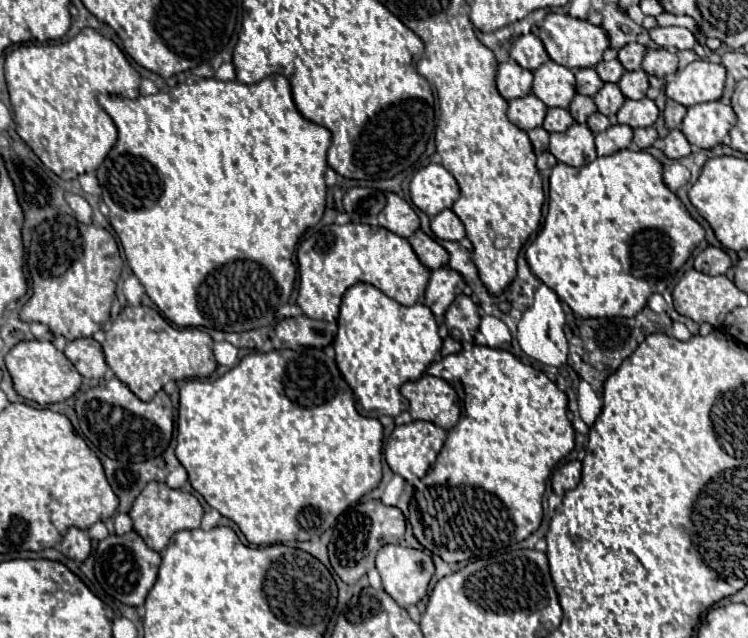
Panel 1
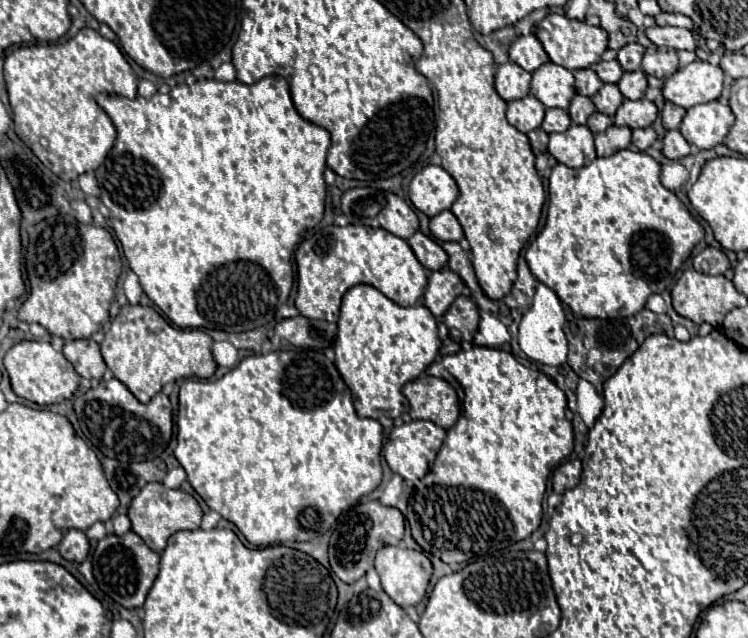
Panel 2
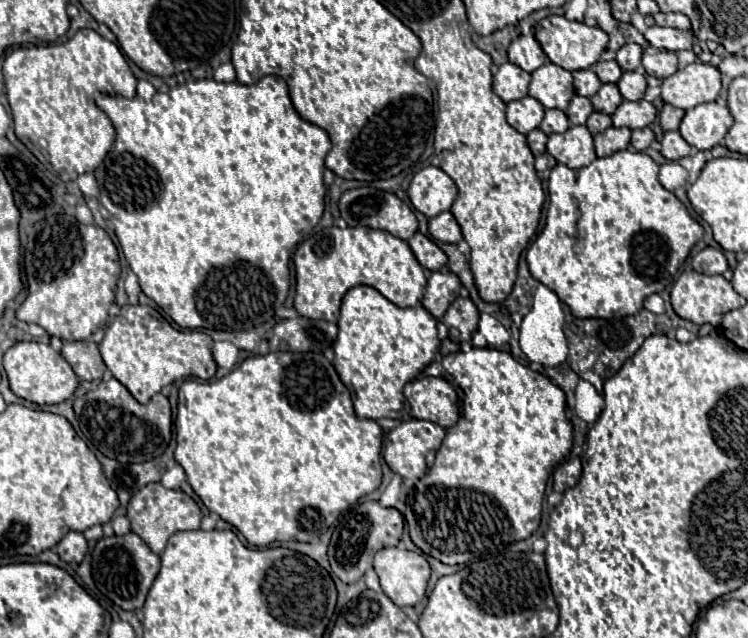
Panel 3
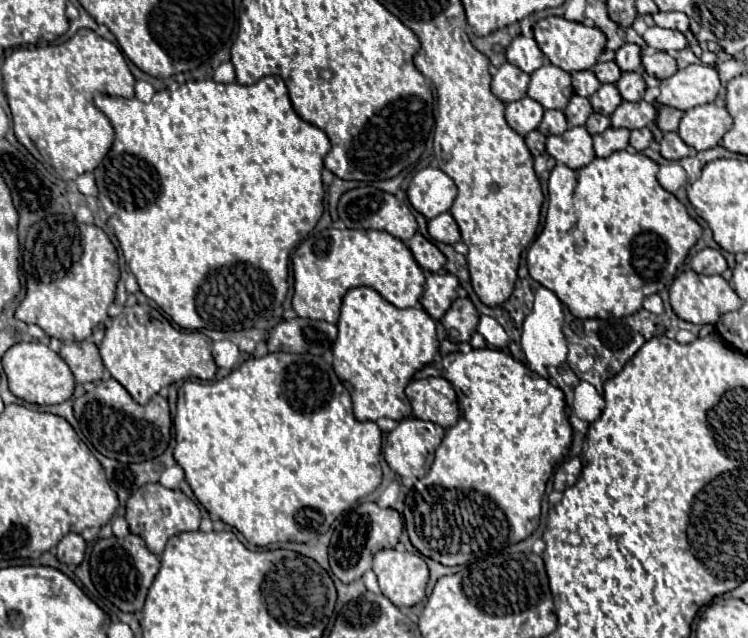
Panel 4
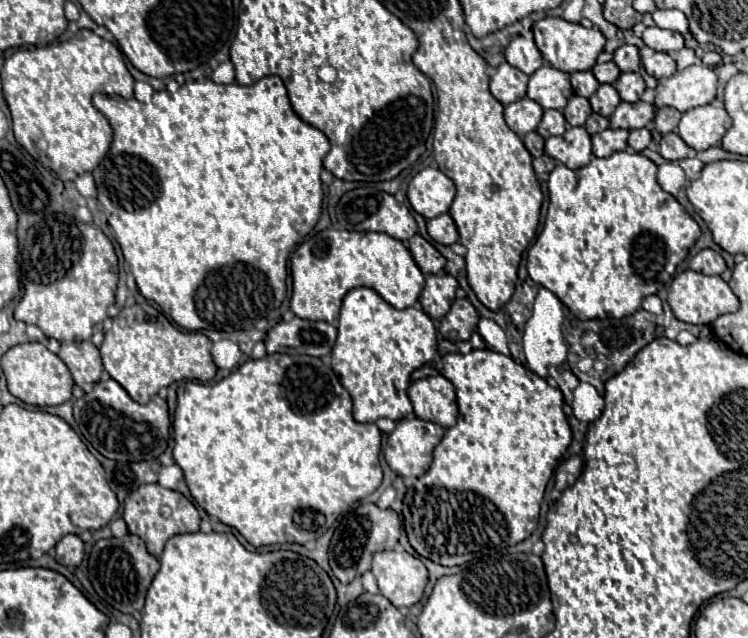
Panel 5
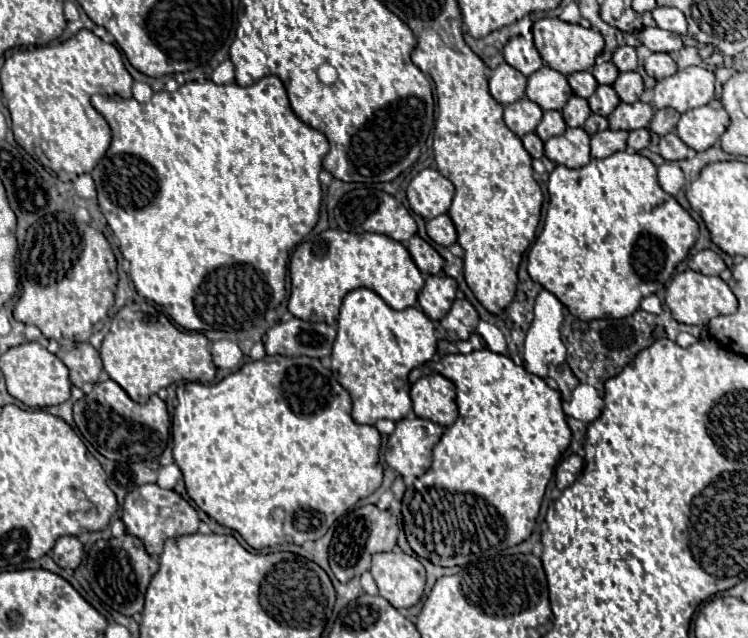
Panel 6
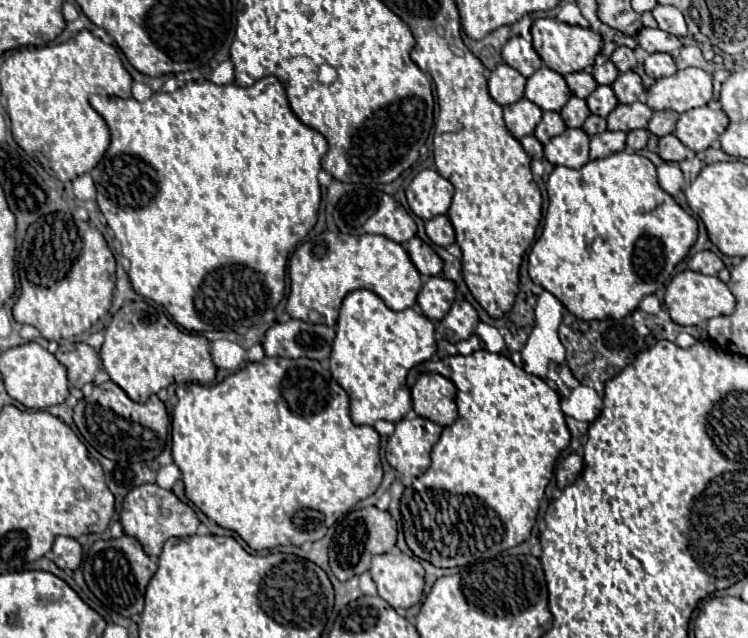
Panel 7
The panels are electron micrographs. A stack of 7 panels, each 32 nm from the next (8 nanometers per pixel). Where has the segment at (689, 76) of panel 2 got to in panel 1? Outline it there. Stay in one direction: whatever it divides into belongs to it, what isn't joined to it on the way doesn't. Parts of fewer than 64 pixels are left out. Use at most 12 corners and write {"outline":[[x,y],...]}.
{"outline":[[694,60],[666,82],[666,96],[690,108],[718,100],[722,64]]}

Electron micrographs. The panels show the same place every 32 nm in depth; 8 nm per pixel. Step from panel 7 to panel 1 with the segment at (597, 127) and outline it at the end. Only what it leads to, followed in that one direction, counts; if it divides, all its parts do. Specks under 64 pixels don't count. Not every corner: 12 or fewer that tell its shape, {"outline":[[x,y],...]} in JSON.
{"outline":[[600,112],[588,118],[588,128],[594,134],[604,132],[610,126]]}

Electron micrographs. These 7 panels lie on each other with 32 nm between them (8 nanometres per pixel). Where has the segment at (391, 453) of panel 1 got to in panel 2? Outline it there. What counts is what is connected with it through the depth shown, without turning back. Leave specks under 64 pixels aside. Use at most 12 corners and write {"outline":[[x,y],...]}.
{"outline":[[428,420],[396,426],[384,458],[406,480],[422,478],[446,430]]}

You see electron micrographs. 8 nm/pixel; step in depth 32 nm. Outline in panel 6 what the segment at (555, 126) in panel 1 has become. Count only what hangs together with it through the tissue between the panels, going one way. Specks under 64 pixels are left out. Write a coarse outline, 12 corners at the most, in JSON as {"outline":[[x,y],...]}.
{"outline":[[544,112],[536,134],[542,142],[564,134],[562,114]]}

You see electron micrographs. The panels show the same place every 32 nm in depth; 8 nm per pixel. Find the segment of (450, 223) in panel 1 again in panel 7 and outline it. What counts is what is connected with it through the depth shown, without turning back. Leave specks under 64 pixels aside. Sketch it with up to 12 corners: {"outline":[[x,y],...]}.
{"outline":[[448,216],[428,220],[426,234],[434,244],[454,244]]}

